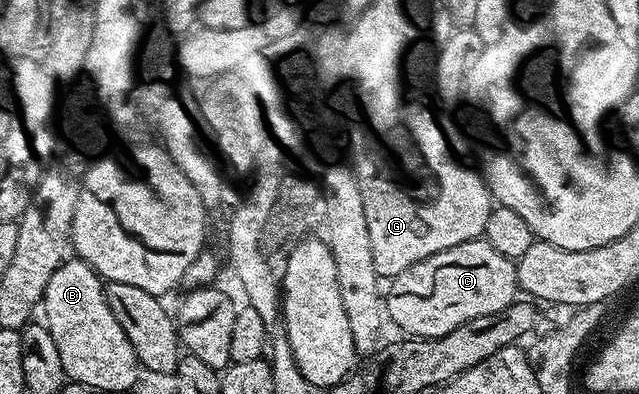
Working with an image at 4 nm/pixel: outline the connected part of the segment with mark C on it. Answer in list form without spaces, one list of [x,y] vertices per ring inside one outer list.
[[[483,240],[475,242],[463,242],[457,246],[446,248],[437,254],[431,254],[426,260],[415,262],[410,268],[406,268],[401,274],[397,274],[391,279],[388,292],[386,290],[386,314],[388,310],[388,318],[396,326],[401,326],[405,330],[405,335],[414,338],[441,338],[450,332],[454,332],[460,326],[467,326],[470,320],[481,318],[482,316],[490,316],[491,314],[500,314],[506,307],[512,305],[518,298],[518,287],[516,285],[516,267],[513,259],[502,256],[494,248],[490,248],[490,244]]]

